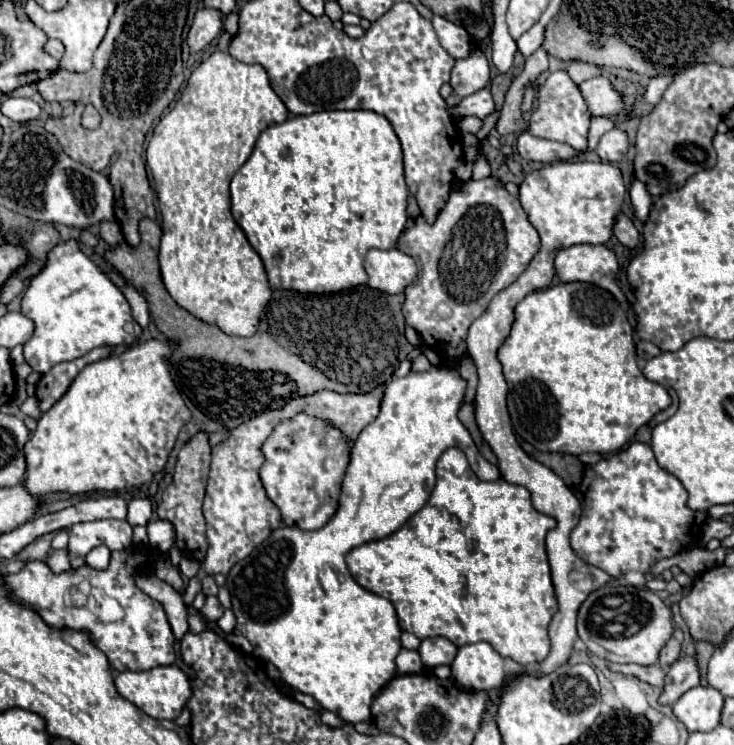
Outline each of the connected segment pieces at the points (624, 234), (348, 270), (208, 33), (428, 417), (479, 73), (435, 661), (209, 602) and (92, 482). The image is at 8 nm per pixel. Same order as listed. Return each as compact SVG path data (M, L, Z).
M619 214L617 216L617 222L615 222L615 228L613 228L617 240L625 246L625 248L637 248L639 246L639 232L637 228L633 226L633 222L625 216L625 214Z
M329 110L329 112L315 112L309 116L291 116L283 124L273 124L261 132L253 154L247 158L247 162L239 168L239 172L231 180L233 218L243 228L253 250L261 256L271 288L285 288L285 290L295 290L303 294L335 294L345 288L355 288L359 284L365 284L367 282L367 272L363 268L365 254L371 248L389 250L397 244L397 238L403 232L409 218L407 196L409 196L409 190L403 174L403 152L401 152L399 138L393 132L393 126L389 124L389 120L371 110L349 110L349 112Z
M201 8L195 14L193 26L189 30L189 48L191 52L197 52L205 48L213 38L217 38L223 32L223 16L215 8Z
M443 366L439 368L431 368L429 372L409 372L407 376L403 378L397 378L397 380L391 380L389 386L385 388L385 396L383 396L383 402L381 402L381 412L379 416L375 418L375 422L371 422L367 428L363 428L363 432L359 434L359 438L355 440L353 448L351 448L351 460L349 460L349 466L345 470L345 478L343 478L343 484L341 484L341 494L339 494L339 504L337 504L337 512L333 514L333 518L319 530L313 530L313 532L303 532L299 528L289 528L289 526L281 526L279 530L275 530L261 546L257 546L245 560L237 562L231 572L227 574L227 588L231 592L231 610L237 618L237 630L251 642L253 650L257 656L273 662L279 672L281 672L281 678L293 686L295 690L303 692L303 694L311 694L325 710L331 710L331 712L337 712L337 716L341 720L345 720L349 724L357 724L363 722L363 720L369 720L371 718L371 702L375 698L375 694L395 676L395 656L397 652L401 650L401 642L399 642L399 636L401 636L401 628L399 628L399 622L397 622L397 614L395 614L395 608L393 604L383 598L383 596L377 596L373 592L367 592L365 588L361 588L353 576L349 574L347 566L345 566L345 556L349 550L353 550L355 546L361 546L365 542L371 542L371 540L379 540L379 538L385 538L389 534L393 534L397 528L401 528L401 524L405 524L405 520L409 520L409 516L413 516L413 512L417 512L417 508L421 508L421 504L425 504L425 500L429 498L429 492L433 490L433 484L435 484L435 462L437 458L443 454L443 450L451 448L451 446L457 446L457 448L463 448L467 460L469 460L469 466L473 468L473 472L477 472L477 476L481 476L481 480L497 480L499 478L499 470L497 466L489 464L481 454L479 450L475 448L467 428L459 422L457 418L457 410L463 402L463 392L465 392L465 380L461 380L459 372L453 368L453 370L447 370Z
M475 50L469 58L457 60L449 80L455 96L471 96L489 84L489 64L481 50Z
M435 636L435 638L425 638L421 640L421 646L419 646L419 654L421 654L421 660L427 668L435 668L439 664L451 664L455 654L457 654L457 646L443 638L443 636Z
M207 596L205 606L201 608L201 614L215 622L215 620L219 620L223 616L223 608L221 608L221 604L219 604L219 600L215 596Z
M147 340L123 354L87 364L61 400L41 414L35 432L23 448L27 462L23 480L25 490L31 496L45 496L51 492L83 494L91 490L123 490L151 482L155 474L163 472L181 426L191 418L191 412L187 410L179 390L173 386L167 368L171 352L173 348L169 342Z

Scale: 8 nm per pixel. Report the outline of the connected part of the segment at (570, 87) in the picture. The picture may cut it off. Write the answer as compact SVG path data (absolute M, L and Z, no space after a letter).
M565 70L551 72L537 92L537 108L531 114L529 132L537 138L565 142L565 144L583 152L587 146L589 120L591 120L591 112L589 112L583 96L581 96L579 86L571 80L571 76Z

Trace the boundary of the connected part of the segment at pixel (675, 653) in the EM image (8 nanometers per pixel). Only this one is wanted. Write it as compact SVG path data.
M675 630L675 634L671 636L671 640L665 644L665 648L661 650L661 656L659 656L659 664L663 670L667 670L681 654L681 646L683 646L683 632L681 630Z

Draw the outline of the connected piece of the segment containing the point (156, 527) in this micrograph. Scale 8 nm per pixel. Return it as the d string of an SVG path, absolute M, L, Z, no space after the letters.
M169 520L149 522L147 532L149 532L151 546L155 546L159 550L169 550L175 544L175 532L173 532L173 524L169 524Z

